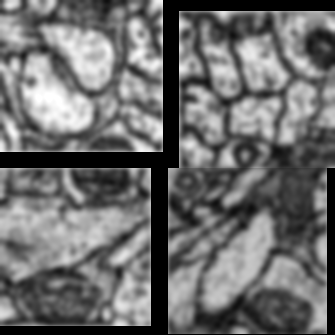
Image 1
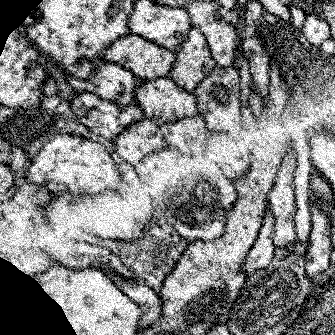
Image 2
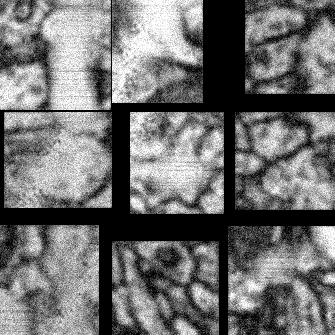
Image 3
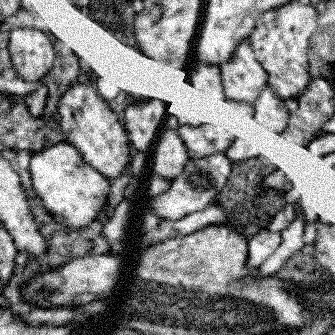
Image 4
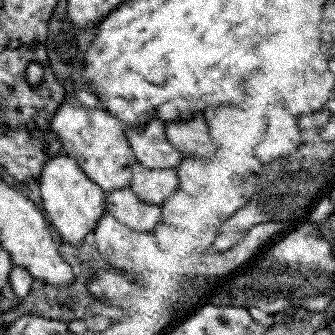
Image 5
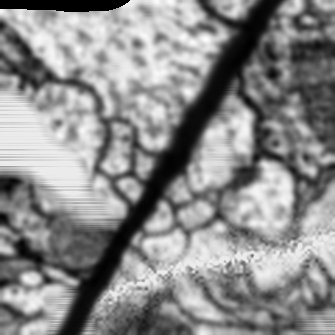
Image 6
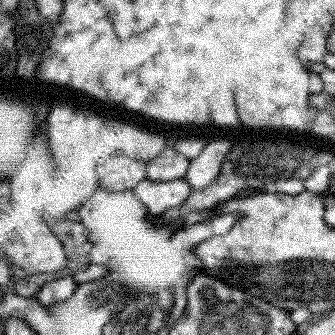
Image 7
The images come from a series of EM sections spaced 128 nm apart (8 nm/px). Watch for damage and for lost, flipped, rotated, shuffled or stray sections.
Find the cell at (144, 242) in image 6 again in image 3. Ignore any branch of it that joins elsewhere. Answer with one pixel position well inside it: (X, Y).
(149, 180)

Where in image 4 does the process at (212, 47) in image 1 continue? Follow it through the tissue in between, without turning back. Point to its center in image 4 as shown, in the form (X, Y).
(206, 81)

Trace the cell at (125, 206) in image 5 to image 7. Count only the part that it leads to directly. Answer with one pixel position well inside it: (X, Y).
(121, 175)

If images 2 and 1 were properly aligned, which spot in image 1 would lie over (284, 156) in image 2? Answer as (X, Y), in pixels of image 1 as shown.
(195, 236)

